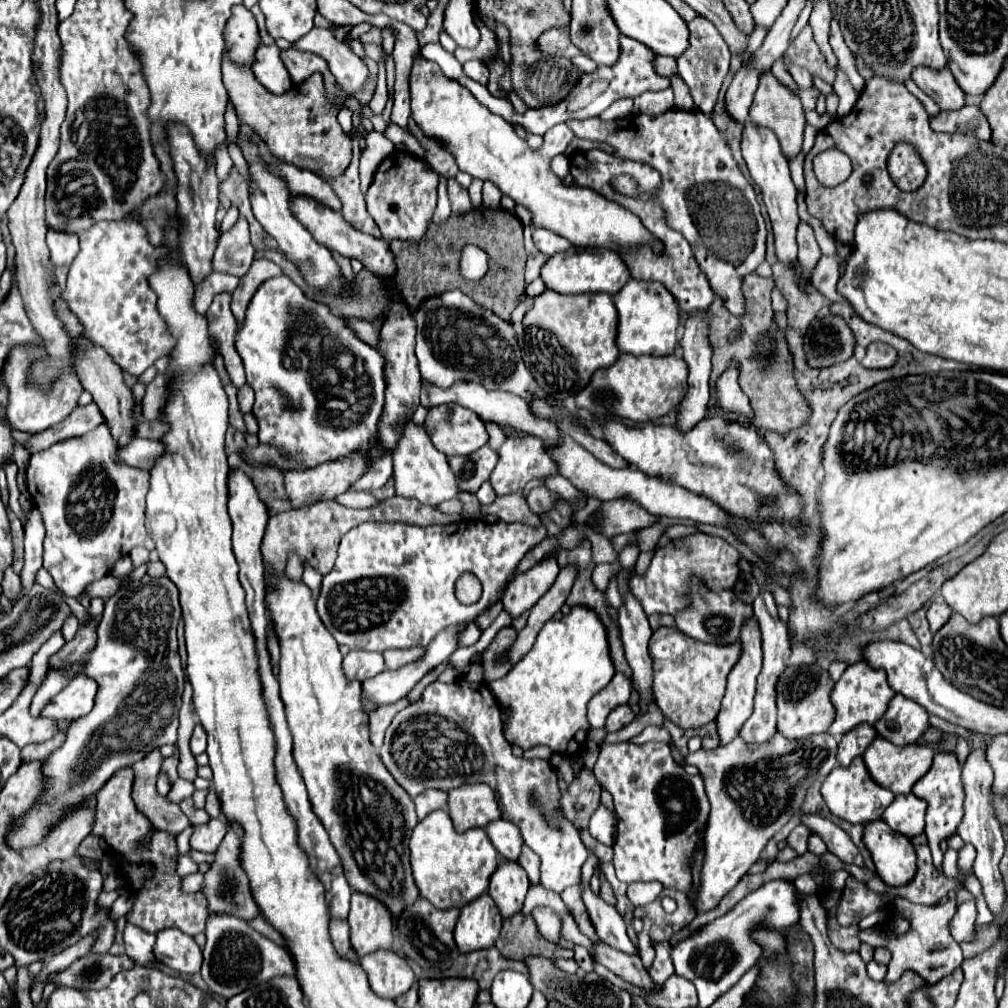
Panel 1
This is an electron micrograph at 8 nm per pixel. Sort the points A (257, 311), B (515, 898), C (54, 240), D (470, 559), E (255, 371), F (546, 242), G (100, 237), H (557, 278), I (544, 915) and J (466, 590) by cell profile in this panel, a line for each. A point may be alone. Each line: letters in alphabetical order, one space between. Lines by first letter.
A E
B
C
D
F
G
H
I
J

